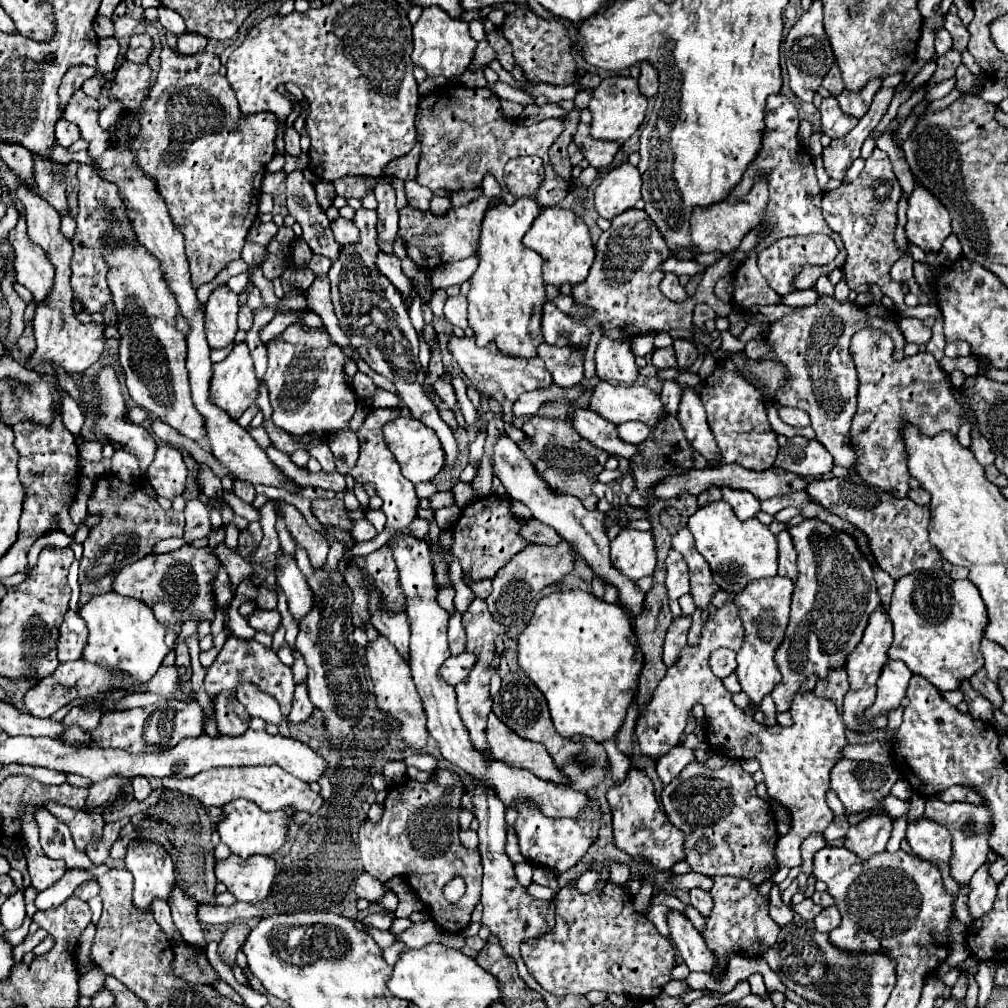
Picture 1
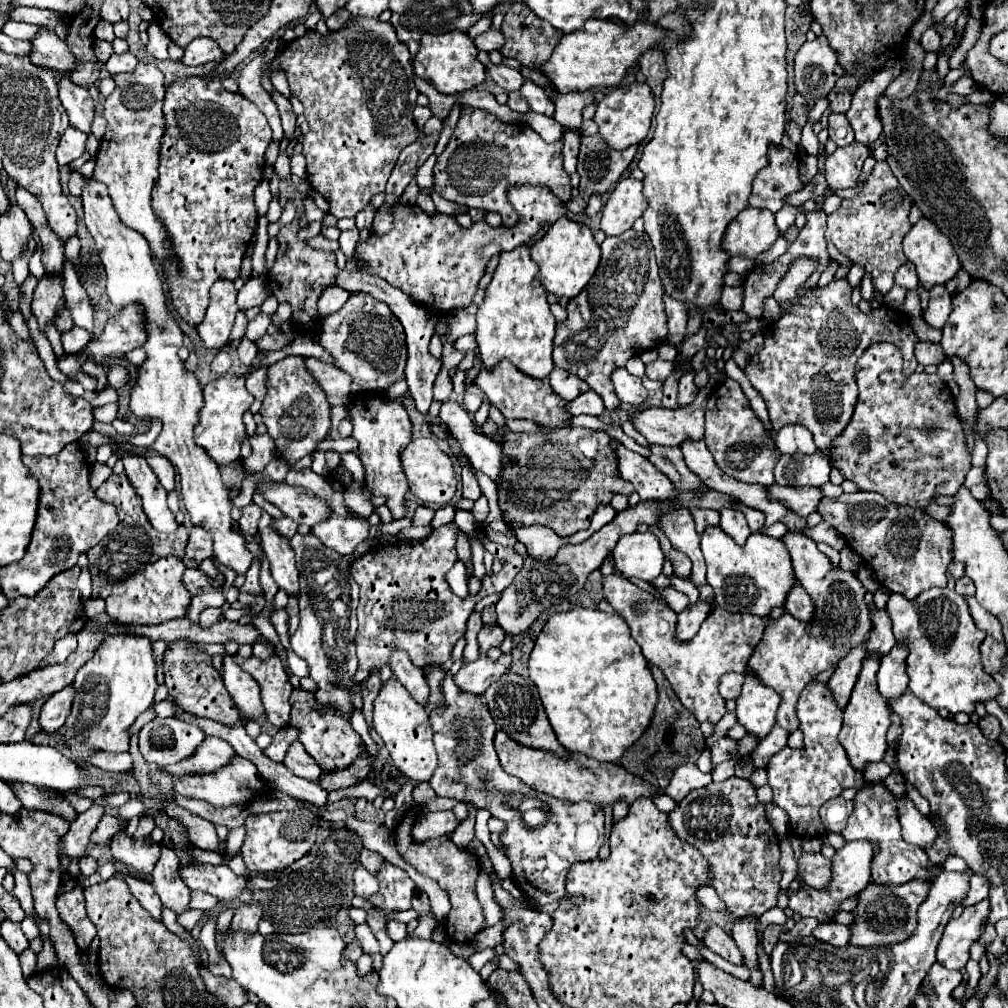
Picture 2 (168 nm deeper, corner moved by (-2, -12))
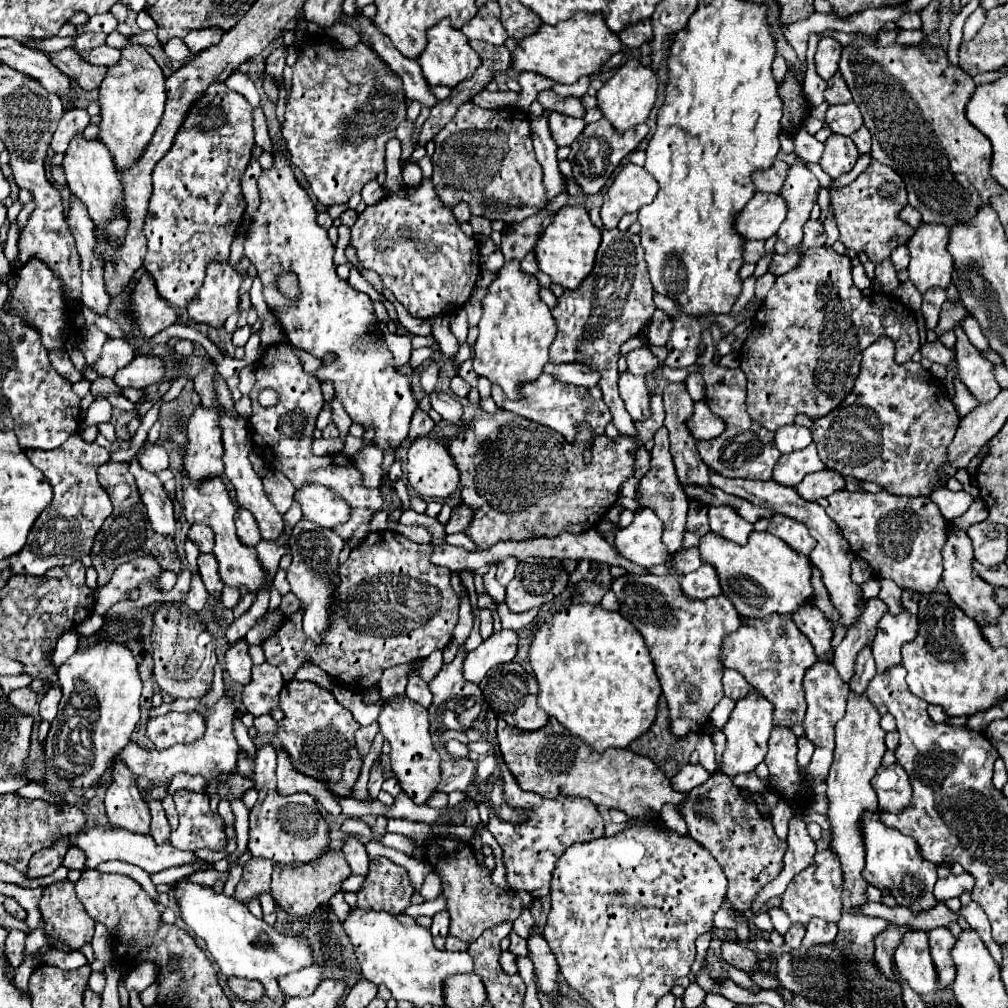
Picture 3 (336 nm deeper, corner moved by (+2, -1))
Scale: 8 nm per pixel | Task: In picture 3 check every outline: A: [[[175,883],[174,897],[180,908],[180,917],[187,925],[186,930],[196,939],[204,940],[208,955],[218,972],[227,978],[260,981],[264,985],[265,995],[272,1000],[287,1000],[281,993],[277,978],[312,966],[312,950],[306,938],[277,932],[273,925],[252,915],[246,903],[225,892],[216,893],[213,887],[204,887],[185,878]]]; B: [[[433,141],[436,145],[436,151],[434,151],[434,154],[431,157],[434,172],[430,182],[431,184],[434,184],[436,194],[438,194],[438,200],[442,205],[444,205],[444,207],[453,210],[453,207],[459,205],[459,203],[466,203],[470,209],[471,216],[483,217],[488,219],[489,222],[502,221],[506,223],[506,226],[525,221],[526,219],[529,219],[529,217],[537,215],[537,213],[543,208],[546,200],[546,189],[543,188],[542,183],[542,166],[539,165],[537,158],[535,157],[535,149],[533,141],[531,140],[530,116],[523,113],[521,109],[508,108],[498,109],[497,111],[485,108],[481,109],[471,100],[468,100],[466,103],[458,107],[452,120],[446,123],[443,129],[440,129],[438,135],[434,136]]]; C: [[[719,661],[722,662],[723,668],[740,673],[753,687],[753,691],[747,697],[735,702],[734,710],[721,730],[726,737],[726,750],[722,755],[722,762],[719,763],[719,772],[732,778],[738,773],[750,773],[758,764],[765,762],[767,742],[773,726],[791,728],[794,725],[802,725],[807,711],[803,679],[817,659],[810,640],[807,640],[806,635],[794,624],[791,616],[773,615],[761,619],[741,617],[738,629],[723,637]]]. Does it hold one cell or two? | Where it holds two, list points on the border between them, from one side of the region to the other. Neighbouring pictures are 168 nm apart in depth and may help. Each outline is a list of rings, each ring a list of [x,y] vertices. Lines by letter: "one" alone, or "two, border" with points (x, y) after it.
A: one
B: one
C: two, border (753, 690), (759, 692), (772, 706), (773, 725)

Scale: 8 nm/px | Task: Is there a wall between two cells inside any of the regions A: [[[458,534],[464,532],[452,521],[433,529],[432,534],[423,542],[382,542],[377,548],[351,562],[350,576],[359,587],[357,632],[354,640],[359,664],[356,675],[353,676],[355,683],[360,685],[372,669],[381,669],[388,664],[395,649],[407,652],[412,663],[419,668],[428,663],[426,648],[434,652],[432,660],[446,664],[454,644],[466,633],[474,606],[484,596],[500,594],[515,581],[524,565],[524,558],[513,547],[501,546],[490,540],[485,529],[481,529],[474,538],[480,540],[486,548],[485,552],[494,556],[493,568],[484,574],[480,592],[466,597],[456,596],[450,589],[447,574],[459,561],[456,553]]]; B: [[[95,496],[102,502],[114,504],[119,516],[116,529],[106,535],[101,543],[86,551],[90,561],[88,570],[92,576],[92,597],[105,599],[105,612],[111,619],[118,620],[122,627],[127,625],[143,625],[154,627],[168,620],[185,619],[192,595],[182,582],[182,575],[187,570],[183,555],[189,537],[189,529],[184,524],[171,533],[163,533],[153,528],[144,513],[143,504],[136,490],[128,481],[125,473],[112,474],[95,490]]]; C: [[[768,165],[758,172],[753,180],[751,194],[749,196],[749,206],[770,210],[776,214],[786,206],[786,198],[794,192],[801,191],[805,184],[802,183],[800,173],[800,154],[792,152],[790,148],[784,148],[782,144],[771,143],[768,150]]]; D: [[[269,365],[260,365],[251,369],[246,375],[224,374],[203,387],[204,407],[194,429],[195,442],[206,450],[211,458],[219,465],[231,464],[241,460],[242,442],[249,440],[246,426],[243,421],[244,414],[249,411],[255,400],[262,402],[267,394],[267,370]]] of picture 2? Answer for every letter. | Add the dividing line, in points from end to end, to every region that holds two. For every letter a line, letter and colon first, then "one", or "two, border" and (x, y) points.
A: one
B: two, border (182, 559), (176, 555), (162, 556), (136, 572), (121, 577), (104, 598)
C: one
D: two, border (246, 374), (245, 387), (255, 399)

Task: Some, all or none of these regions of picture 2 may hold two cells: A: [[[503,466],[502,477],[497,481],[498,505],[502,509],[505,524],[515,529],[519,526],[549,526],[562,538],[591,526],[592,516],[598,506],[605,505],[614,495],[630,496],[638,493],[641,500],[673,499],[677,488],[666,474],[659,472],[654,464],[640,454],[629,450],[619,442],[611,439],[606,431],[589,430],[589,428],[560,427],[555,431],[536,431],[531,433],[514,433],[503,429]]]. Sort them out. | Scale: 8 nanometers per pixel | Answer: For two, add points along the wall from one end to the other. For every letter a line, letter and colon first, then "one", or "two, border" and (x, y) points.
A: two, border (610, 438), (608, 446), (613, 451), (618, 475), (629, 481), (633, 485), (635, 492)

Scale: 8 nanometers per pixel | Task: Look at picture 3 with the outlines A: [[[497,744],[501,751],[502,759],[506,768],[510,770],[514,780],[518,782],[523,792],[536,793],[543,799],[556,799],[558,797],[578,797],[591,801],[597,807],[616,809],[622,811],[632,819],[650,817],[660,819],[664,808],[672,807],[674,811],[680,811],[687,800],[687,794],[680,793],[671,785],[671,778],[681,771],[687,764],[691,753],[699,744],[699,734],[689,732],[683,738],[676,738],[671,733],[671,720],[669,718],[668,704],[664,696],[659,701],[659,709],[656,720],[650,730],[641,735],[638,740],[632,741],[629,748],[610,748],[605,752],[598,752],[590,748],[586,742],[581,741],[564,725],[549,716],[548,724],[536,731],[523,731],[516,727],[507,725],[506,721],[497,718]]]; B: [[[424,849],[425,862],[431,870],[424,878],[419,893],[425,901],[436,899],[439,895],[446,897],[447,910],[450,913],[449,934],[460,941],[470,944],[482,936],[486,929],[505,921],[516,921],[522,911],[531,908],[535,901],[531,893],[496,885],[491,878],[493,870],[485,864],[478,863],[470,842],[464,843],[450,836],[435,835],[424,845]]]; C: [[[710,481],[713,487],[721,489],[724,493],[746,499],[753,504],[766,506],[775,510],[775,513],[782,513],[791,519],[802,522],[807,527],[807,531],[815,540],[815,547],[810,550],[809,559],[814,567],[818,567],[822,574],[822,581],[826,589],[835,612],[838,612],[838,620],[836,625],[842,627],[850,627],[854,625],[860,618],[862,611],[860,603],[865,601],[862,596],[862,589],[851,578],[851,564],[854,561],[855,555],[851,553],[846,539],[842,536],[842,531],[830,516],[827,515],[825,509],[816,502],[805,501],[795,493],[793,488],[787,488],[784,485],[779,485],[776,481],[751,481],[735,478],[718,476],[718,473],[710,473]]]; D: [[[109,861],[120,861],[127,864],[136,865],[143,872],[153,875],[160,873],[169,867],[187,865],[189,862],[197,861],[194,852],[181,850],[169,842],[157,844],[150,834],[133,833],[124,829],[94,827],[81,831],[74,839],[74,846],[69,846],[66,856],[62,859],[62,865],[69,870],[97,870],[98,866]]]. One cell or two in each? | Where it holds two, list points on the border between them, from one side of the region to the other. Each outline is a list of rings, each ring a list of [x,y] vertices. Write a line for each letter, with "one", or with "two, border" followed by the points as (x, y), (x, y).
A: two, border (628, 748), (638, 754), (647, 756), (670, 778)
B: two, border (431, 869), (441, 879), (442, 894)
C: one
D: two, border (74, 846), (82, 852), (85, 858), (82, 866), (83, 869)

